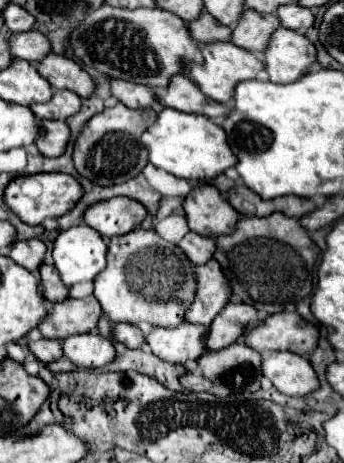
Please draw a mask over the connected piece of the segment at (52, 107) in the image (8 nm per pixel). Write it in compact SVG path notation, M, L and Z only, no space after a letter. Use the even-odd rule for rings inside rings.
M55 90L53 98L45 104L29 106L39 120L67 120L81 108L81 98L69 90Z

